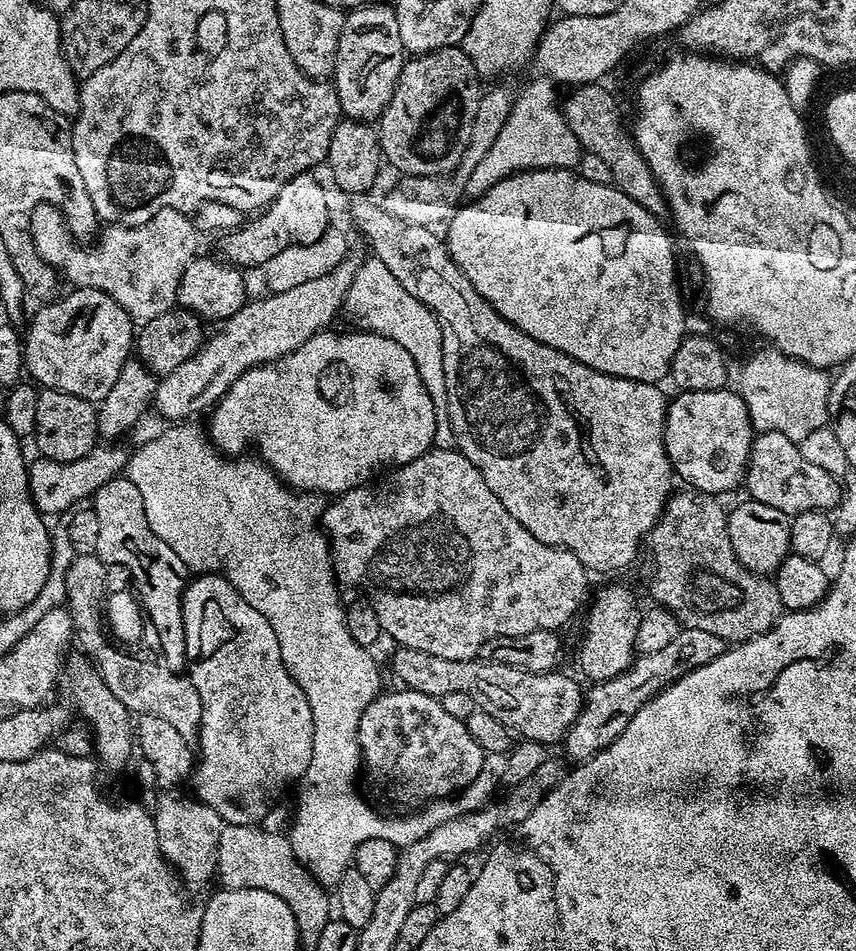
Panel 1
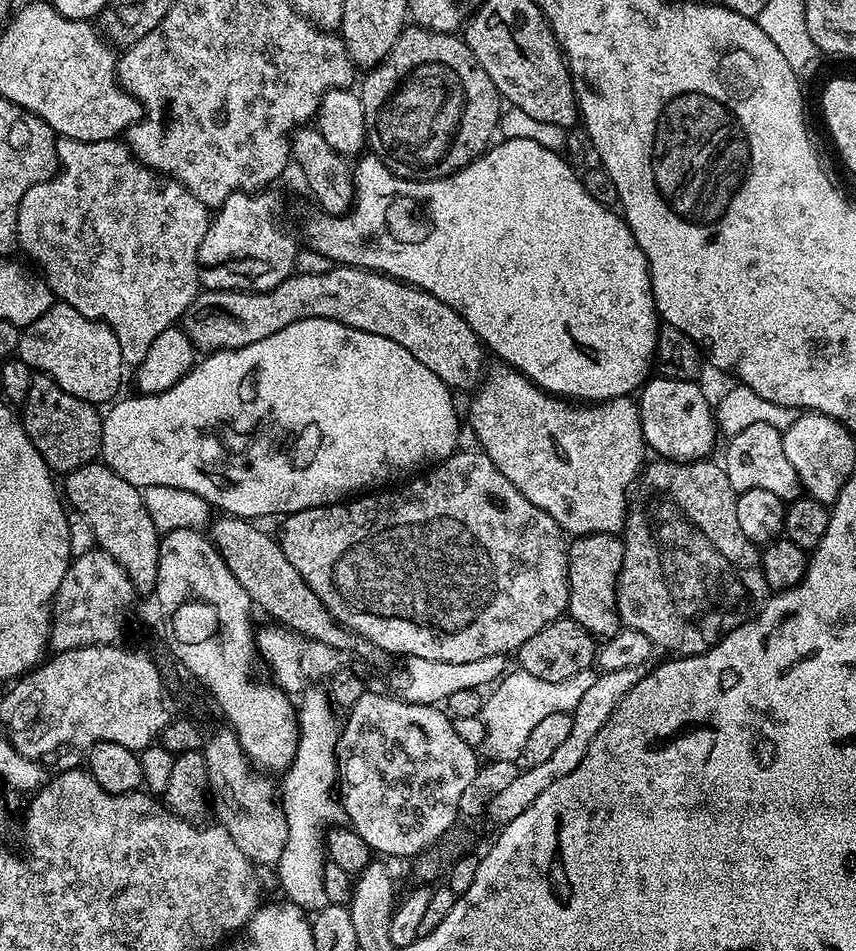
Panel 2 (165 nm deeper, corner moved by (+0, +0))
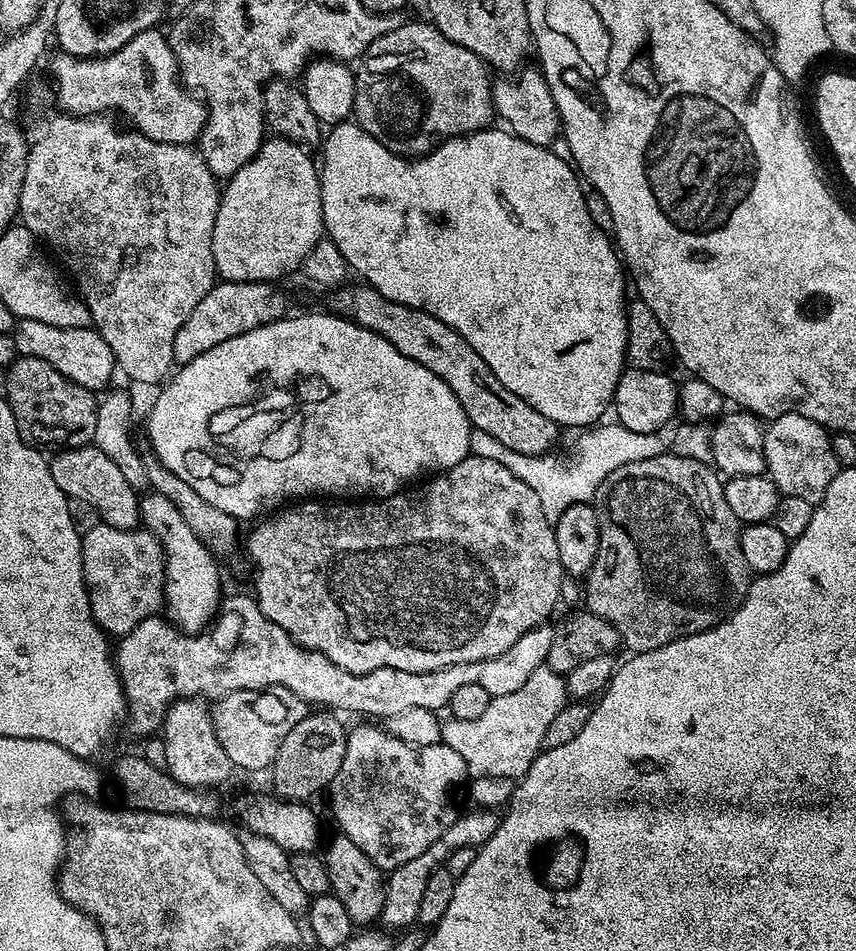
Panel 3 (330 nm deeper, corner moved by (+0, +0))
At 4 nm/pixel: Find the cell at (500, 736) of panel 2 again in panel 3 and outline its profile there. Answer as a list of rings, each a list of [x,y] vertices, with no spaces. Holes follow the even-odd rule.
[[[542,667],[530,674],[530,679],[523,684],[514,694],[502,694],[493,696],[490,706],[478,718],[470,722],[449,719],[442,728],[442,743],[450,746],[450,750],[458,750],[468,767],[469,777],[489,776],[490,778],[506,778],[515,781],[523,778],[530,770],[530,766],[536,761],[544,748],[544,735],[550,722],[554,722],[554,714],[562,710],[569,703],[568,681],[561,673],[555,672],[550,667]]]

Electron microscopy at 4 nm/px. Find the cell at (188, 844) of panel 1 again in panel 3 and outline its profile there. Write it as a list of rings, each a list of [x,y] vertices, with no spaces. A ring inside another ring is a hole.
[[[203,699],[178,700],[168,707],[162,725],[162,739],[166,746],[166,771],[175,780],[182,782],[182,786],[216,790],[234,772],[234,765],[230,762],[222,742],[218,742],[214,734],[212,714]]]

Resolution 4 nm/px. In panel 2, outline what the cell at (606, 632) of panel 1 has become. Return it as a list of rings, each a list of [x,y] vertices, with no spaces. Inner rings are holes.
[[[610,532],[577,536],[567,545],[568,550],[568,610],[567,615],[577,620],[594,638],[607,638],[622,627],[616,601],[616,583],[622,570],[624,541],[619,535]]]

